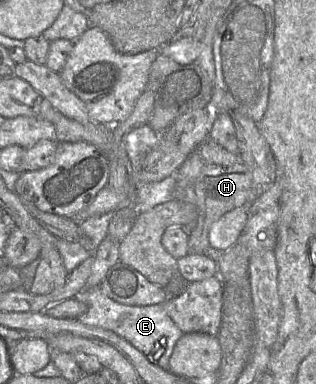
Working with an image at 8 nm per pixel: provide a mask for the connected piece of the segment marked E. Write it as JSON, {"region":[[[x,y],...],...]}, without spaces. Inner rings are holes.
{"region":[[[100,287],[85,288],[74,298],[88,306],[87,311],[77,318],[79,321],[115,332],[140,350],[154,364],[155,360],[160,362],[165,355],[172,355],[176,342],[184,334],[167,315],[163,304],[148,306],[121,304],[109,298]],[[152,353],[155,353],[154,356]]]}

